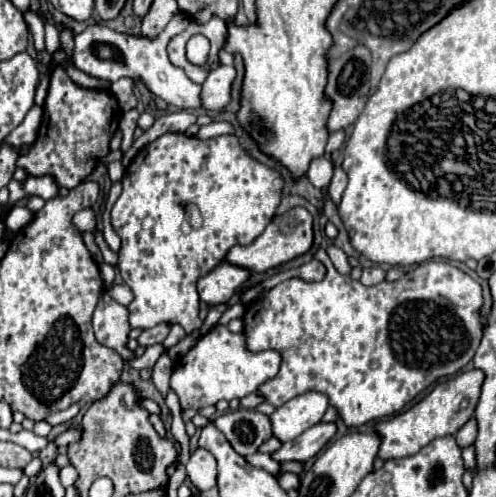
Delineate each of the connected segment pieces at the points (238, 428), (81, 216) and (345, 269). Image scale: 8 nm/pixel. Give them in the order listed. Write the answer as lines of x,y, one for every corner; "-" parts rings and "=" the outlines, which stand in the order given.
239,408
235,412
225,412
213,422
229,440
235,452
239,454
255,454
263,442
267,442
271,432
269,416
259,414
257,410
=
81,210
81,212
77,212
73,222
75,222
75,226
81,232
95,232
95,214
93,214
93,210
=
327,246
327,256
331,258
333,266
335,266
341,274
349,274
349,272
351,272
351,266
347,264
347,256
345,256
345,252
343,252
341,248
337,248
337,246

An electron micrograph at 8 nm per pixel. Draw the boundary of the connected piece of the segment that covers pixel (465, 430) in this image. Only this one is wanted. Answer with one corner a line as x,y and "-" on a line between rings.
471,418
471,420
467,420
465,426
459,428
459,432
455,434
455,440
461,448
465,448
465,446
473,444
475,438
477,438
477,422
475,422
475,418

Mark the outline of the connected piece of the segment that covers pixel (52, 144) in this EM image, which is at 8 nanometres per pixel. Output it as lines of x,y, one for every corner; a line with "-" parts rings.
57,66
51,74
49,92
47,92
45,104
43,104
43,122
41,122
41,128
39,128
39,136
37,136
35,144
31,146
29,154
19,156
17,166
25,168
27,174
31,174
31,176
51,174
59,186
75,188
97,168
99,160
109,154
109,140
117,130
119,118
121,118
121,108
119,108
115,96
109,90
81,88
65,74
65,70
61,66

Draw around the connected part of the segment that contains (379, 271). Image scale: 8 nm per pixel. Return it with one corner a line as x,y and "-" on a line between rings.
369,266
363,268
363,276
361,276
361,284
365,286
375,286
379,282
385,280
385,270
381,266

